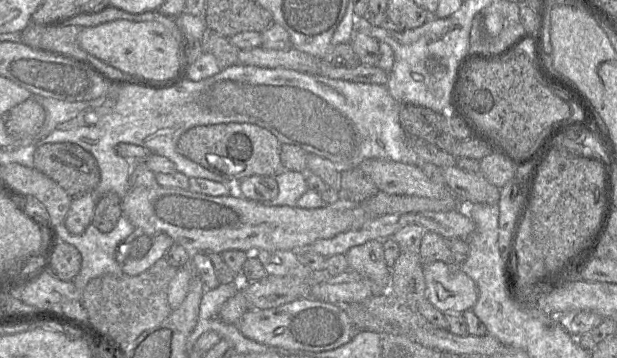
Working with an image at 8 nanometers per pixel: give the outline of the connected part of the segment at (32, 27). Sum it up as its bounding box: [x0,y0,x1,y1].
[21,23,93,59]

